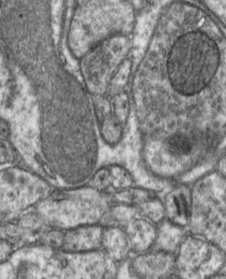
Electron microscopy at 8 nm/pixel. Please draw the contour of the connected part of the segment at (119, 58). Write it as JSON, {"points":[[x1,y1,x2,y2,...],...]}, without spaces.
{"points":[[114,34,103,40,80,59,86,88,92,95,106,95,120,63,129,57,130,36]]}

